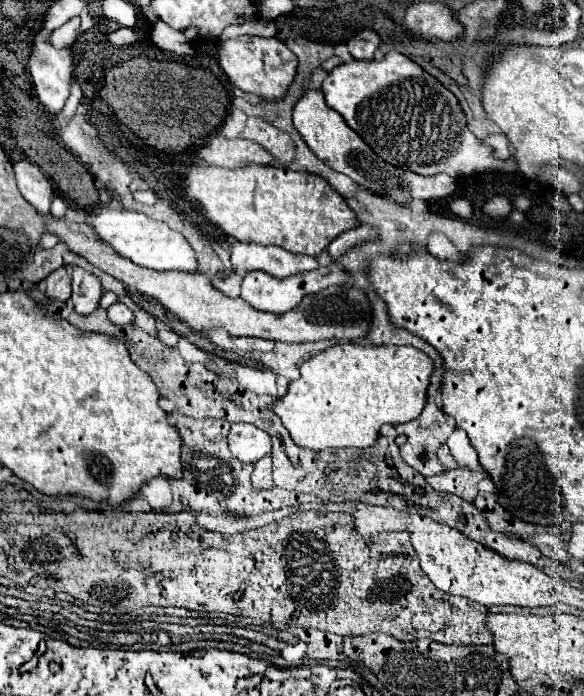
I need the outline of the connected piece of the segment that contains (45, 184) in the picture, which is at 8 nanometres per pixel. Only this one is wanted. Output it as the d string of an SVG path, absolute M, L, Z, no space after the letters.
M18 160L14 162L14 172L16 172L16 184L20 194L36 210L50 210L54 190L50 180L42 174L42 170L28 160Z

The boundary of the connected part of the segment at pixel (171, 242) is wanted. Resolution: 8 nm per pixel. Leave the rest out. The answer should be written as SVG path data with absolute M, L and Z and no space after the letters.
M98 206L88 216L88 226L92 226L94 232L118 254L130 258L138 266L152 270L196 270L196 254L188 240L180 232L174 232L166 222L152 220L142 212Z

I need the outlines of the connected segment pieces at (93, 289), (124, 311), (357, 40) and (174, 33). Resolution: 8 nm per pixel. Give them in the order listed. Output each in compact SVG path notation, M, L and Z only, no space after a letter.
M72 268L72 302L78 314L88 316L100 306L102 298L102 284L100 280L82 270L82 268Z
M116 302L116 304L112 304L112 306L108 308L108 318L110 318L114 324L124 326L124 324L130 324L130 322L134 320L134 312L132 312L126 304Z
M364 28L348 40L350 54L356 60L374 60L374 52L378 50L378 46L380 46L380 36L372 28Z
M158 22L156 24L156 28L152 32L152 42L158 48L168 50L172 54L178 54L178 56L194 56L194 48L192 48L190 40L182 32L166 26L164 22Z

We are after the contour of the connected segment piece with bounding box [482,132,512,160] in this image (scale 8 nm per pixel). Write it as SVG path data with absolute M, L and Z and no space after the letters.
M500 132L500 134L490 134L486 138L482 138L482 144L490 146L494 150L494 158L510 158L512 152L510 152L510 142L508 138Z

